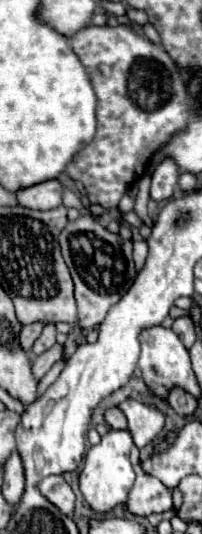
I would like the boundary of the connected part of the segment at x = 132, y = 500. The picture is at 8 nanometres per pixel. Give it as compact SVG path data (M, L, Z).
M140 464L133 466L136 483L128 493L126 511L136 517L148 517L152 513L162 513L173 507L173 497L168 489L152 475L144 473Z

